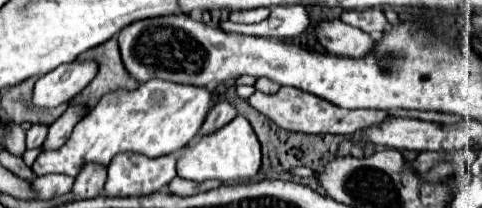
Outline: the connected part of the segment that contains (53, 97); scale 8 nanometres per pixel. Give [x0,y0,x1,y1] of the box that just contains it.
[29,61,95,109]

